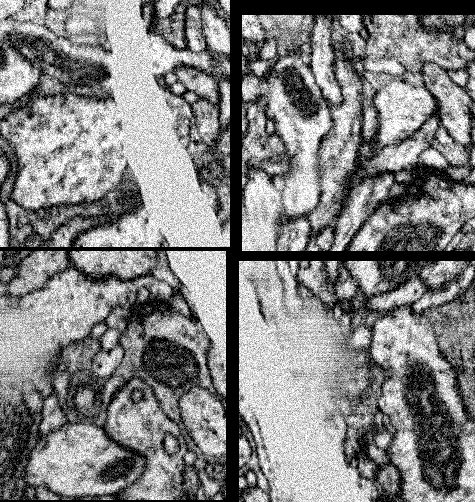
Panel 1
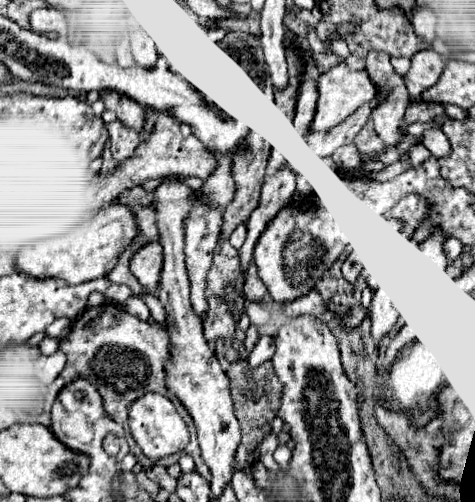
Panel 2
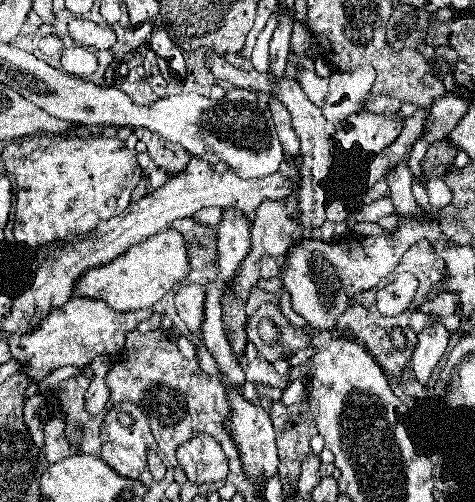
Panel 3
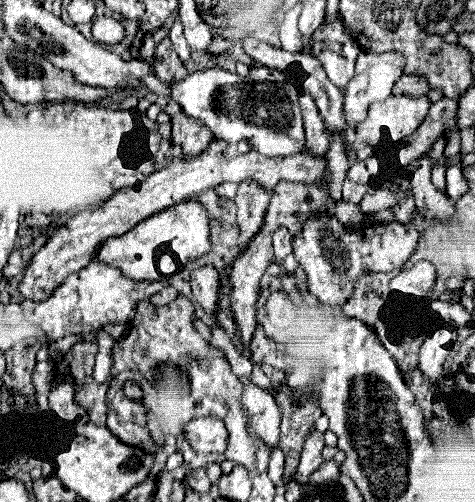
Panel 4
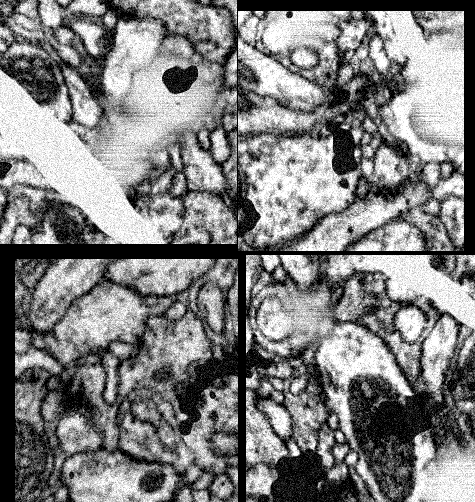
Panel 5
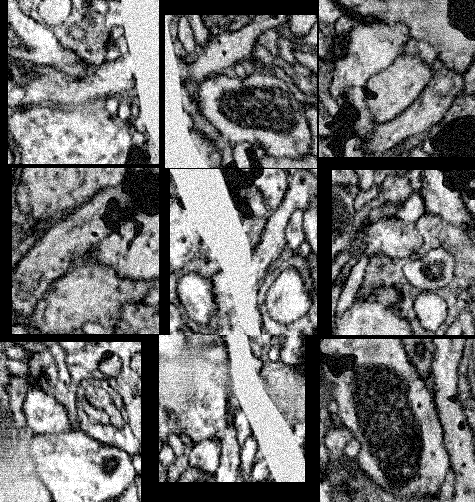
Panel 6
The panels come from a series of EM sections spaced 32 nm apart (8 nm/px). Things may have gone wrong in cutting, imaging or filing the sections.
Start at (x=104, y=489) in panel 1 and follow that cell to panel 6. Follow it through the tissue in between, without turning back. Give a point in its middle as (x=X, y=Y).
(x=82, y=474)

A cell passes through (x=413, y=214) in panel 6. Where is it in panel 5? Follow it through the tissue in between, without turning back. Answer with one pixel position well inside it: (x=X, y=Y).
(x=179, y=188)

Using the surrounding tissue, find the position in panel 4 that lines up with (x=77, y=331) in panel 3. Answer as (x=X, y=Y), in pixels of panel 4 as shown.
(x=88, y=299)

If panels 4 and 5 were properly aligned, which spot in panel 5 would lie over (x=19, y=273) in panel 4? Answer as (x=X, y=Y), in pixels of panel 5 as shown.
(x=22, y=301)

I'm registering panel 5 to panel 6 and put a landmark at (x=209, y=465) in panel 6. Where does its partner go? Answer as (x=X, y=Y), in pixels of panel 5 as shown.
(x=265, y=486)

